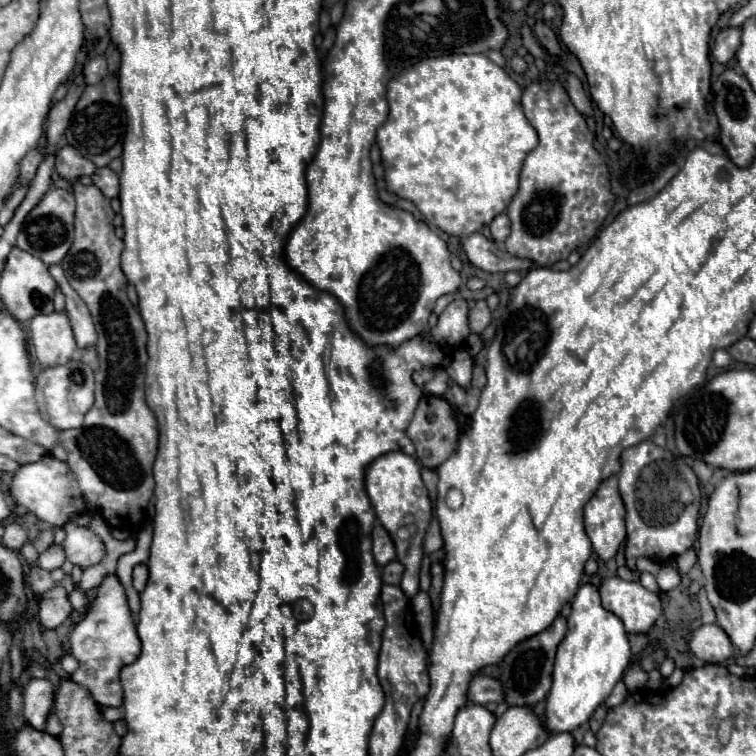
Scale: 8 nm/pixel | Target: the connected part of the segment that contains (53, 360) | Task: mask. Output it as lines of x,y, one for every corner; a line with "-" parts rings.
52,311
48,315
36,315
30,321
28,349
38,369
70,361
76,351
76,341
68,313

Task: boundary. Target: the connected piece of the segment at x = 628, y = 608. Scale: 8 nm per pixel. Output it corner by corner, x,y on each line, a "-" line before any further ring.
610,577
602,581
600,595
602,605
622,619
628,635
648,633
662,615
660,595
644,589
640,583

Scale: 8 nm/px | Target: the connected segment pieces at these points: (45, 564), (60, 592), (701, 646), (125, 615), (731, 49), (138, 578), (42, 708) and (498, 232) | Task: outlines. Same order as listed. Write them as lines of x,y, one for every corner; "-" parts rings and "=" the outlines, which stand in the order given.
52,545
52,547
48,547
48,549
38,557
36,565
42,567
42,569
52,571
52,569
56,569
56,567
62,567
64,559
66,559
66,557
64,557
62,547
60,547
60,545
=
54,587
50,589
42,599
40,599
40,611
38,611
38,621
44,629
56,629
58,625
64,623
66,617
70,617
72,607
66,597
64,587
=
702,625
692,633
690,647
694,655
706,663
724,663
730,657
734,657
732,641
728,641
728,635
720,625
=
106,575
98,587
98,593
92,601
92,607
84,615
84,619
74,627
70,635
70,653
78,659
80,667
72,673
72,681
84,685
94,701
104,707
120,707
122,705
122,687
120,687
120,667
136,661
140,655
140,639
136,635
134,615
128,607
128,597
124,585
118,575
=
722,27
714,41
712,55
716,57
716,61
728,63
736,55
738,47
740,47
740,27
=
145,564
137,565
132,573
133,586
138,592
142,592
148,581
148,568
=
30,679
24,689
24,719
36,729
46,729
46,719
52,713
54,705
54,687
48,679
=
502,213
498,215
492,223
490,223
490,233
492,233
492,239
496,243
504,243
508,233
510,233
510,221
508,221
508,215

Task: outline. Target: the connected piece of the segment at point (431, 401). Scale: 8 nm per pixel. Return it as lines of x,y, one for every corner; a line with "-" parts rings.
426,395
422,397
422,401
418,403
418,409
414,413
414,419
410,421
406,435
412,439
414,447
416,447
416,455
422,463
422,467
426,469
436,469
440,467
452,453
456,453
456,445
460,439
460,431
458,431
458,423
454,419
452,407
448,405
448,401
444,401
442,397
434,397
434,395

